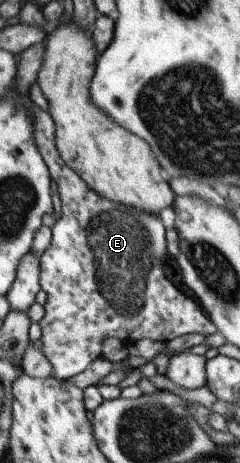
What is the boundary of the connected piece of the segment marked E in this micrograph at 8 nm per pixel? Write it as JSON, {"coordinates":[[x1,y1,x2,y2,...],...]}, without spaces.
{"coordinates":[[31,105,31,119,33,119,33,125,35,125,35,129,33,129,35,145,37,145,39,153,42,154,43,160,46,162,47,168,51,173,51,177,53,177,53,181,56,181,56,187,61,199,61,206,58,212,56,212,57,223,51,228,51,244,45,249,43,255,40,256,39,273,41,290,47,294,47,303,44,305,46,313,44,318,39,322,41,330,43,331,43,337,41,337,43,347,41,347,40,351,53,366,53,371,55,372,54,379,57,379,59,382,66,380,70,381,73,377,76,377,79,373,85,371,95,359,102,356,102,343,106,336,116,337,122,342,127,341,127,343,129,343,129,341,137,342,143,339,151,339,152,341,165,344,167,341,169,342,182,335,198,333,199,335,207,337,215,334,218,330,215,328,215,325,212,325,212,322,203,309,201,309,201,306,182,294,164,275,162,264,164,264,164,261,169,254,166,249,166,229,160,215,147,214,142,210,135,210,134,208,108,201,97,193,91,192,91,189,89,189,89,187,87,187,87,185,79,178,79,175,74,173,59,156,58,150,56,149,55,137,53,135,55,129,53,129,53,119,51,119,51,115,45,113,43,109,39,109,37,105]]}

